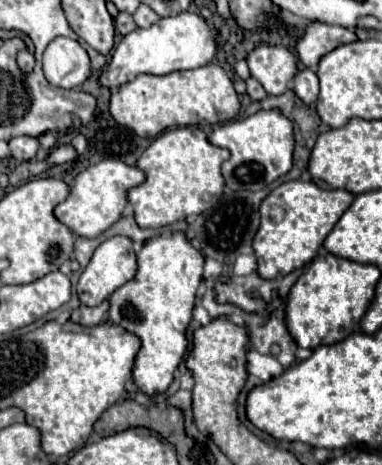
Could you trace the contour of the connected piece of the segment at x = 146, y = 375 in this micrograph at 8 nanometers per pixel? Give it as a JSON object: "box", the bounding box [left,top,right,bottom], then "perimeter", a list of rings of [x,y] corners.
{"box":[108,231,204,397],"perimeter":[[[176,231],[146,241],[136,253],[136,261],[138,271],[134,279],[116,289],[110,297],[108,321],[122,325],[122,329],[140,339],[142,347],[132,367],[132,379],[142,393],[152,397],[168,389],[176,367],[184,359],[188,347],[186,327],[192,319],[196,289],[202,283],[204,257],[190,245],[184,233]]]}

